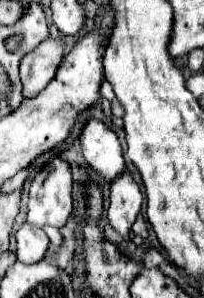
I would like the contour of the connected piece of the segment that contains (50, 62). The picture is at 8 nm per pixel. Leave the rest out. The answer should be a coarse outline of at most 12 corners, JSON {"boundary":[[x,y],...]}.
{"boundary":[[47,38],[23,56],[19,70],[25,100],[53,80],[63,42]]}

